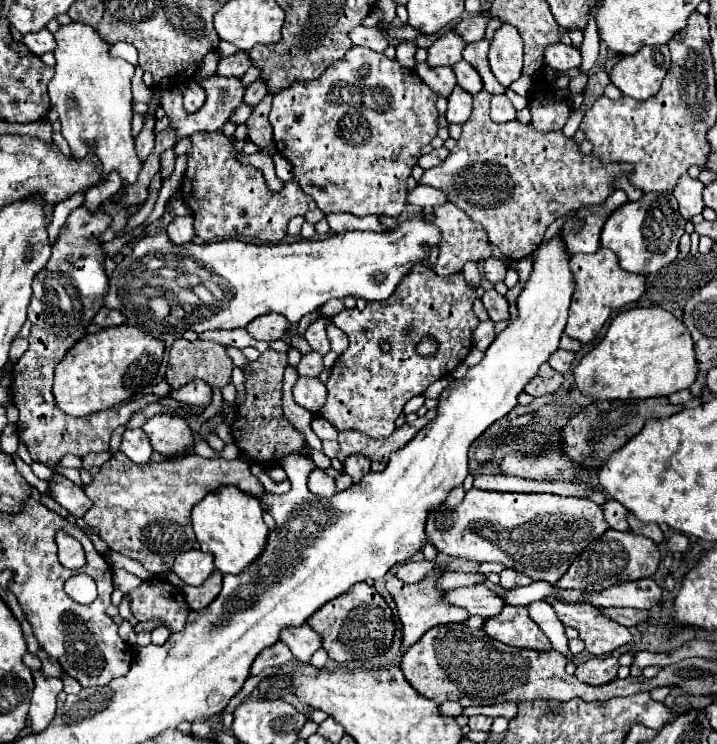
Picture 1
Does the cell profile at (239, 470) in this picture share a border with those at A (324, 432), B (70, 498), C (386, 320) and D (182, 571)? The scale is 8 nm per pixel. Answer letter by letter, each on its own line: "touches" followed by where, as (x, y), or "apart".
A: apart
B: touches (89, 498)
C: apart
D: touches (177, 555)

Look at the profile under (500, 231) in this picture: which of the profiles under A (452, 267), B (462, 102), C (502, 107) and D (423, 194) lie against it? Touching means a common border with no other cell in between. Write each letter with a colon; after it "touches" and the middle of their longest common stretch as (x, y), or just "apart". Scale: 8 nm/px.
A: touches (471, 219)
B: touches (472, 111)
C: touches (492, 118)
D: touches (435, 188)

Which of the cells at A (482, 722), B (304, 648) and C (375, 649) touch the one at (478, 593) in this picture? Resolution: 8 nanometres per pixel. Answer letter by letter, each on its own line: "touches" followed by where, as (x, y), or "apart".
A: apart
B: apart
C: apart

